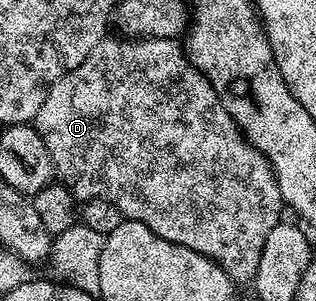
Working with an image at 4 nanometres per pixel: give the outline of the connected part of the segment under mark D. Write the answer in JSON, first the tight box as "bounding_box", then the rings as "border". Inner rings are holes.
{"bounding_box":[34,36,286,281],"border":[[[153,36],[112,39],[101,40],[98,47],[73,72],[67,72],[61,80],[54,82],[46,94],[46,102],[42,102],[36,115],[34,127],[42,142],[46,142],[46,150],[52,156],[59,183],[66,185],[77,201],[102,198],[106,202],[114,202],[114,206],[118,206],[125,218],[145,223],[150,230],[154,230],[154,234],[186,246],[197,257],[215,265],[219,271],[221,268],[230,279],[255,281],[258,261],[262,259],[262,246],[266,246],[266,237],[270,235],[270,230],[274,230],[274,226],[282,222],[280,211],[285,211],[286,208],[270,162],[254,145],[248,143],[236,121],[230,118],[226,106],[222,106],[208,79],[188,61],[187,51],[181,45],[179,48],[176,40],[163,40]]]}

